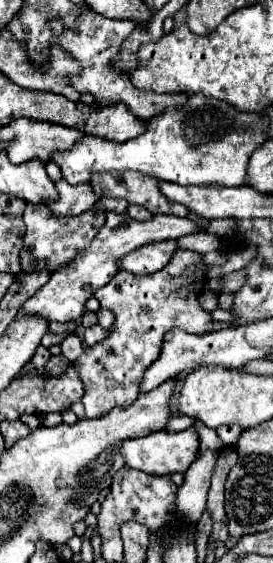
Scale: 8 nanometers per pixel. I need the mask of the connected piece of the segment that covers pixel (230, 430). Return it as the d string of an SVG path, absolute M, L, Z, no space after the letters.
M222 425L216 429L216 433L222 437L222 443L224 445L236 445L236 441L240 439L240 433L244 429L238 427L238 425Z

